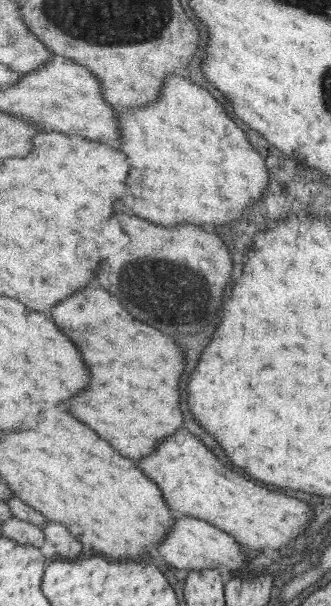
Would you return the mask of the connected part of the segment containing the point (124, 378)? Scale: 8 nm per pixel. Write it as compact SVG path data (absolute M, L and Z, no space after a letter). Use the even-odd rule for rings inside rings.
M85 288L75 296L63 300L53 308L53 318L59 328L81 348L85 362L91 366L91 386L87 388L87 392L71 400L71 412L79 420L91 424L91 428L95 428L99 436L109 440L123 456L137 460L143 456L151 456L163 438L177 434L183 428L185 414L181 406L181 384L187 374L187 356L185 350L175 342L175 338L135 320L113 294L101 288Z

